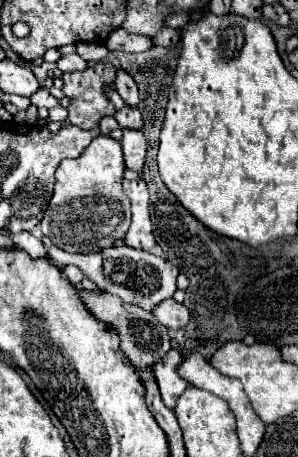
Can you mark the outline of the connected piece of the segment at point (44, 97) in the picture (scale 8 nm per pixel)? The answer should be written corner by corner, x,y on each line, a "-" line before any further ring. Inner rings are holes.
40,87
40,89
30,97
30,101
32,101
36,107
46,107
46,109
52,109
52,107
58,107
58,105
60,105
60,101
58,101
56,97
52,97
52,95
48,93
48,89
44,89
44,87

